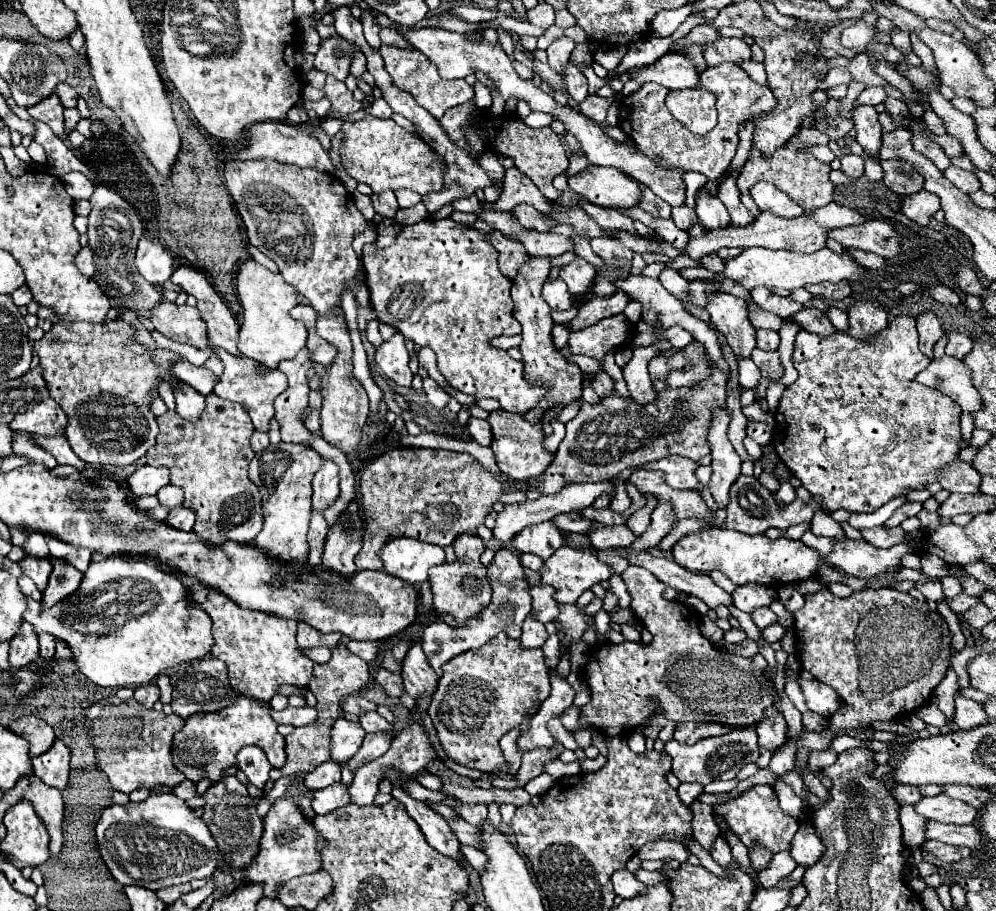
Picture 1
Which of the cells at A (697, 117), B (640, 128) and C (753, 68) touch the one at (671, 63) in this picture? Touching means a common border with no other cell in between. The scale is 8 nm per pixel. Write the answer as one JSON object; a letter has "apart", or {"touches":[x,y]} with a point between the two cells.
{"A":{"touches":[684,87]},"B":{"touches":[657,83]},"C":"apart"}

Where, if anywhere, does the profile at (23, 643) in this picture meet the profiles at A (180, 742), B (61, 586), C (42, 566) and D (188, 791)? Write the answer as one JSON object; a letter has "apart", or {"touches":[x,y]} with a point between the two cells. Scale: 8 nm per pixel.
{"A":"apart","B":"apart","C":"apart","D":"apart"}

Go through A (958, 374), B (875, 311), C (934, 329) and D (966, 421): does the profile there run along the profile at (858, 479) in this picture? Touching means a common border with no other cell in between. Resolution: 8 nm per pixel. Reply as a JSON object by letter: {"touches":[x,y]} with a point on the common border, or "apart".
{"A":{"touches":[936,389]},"B":{"touches":[868,340]},"C":{"touches":[918,341]},"D":{"touches":[959,425]}}

